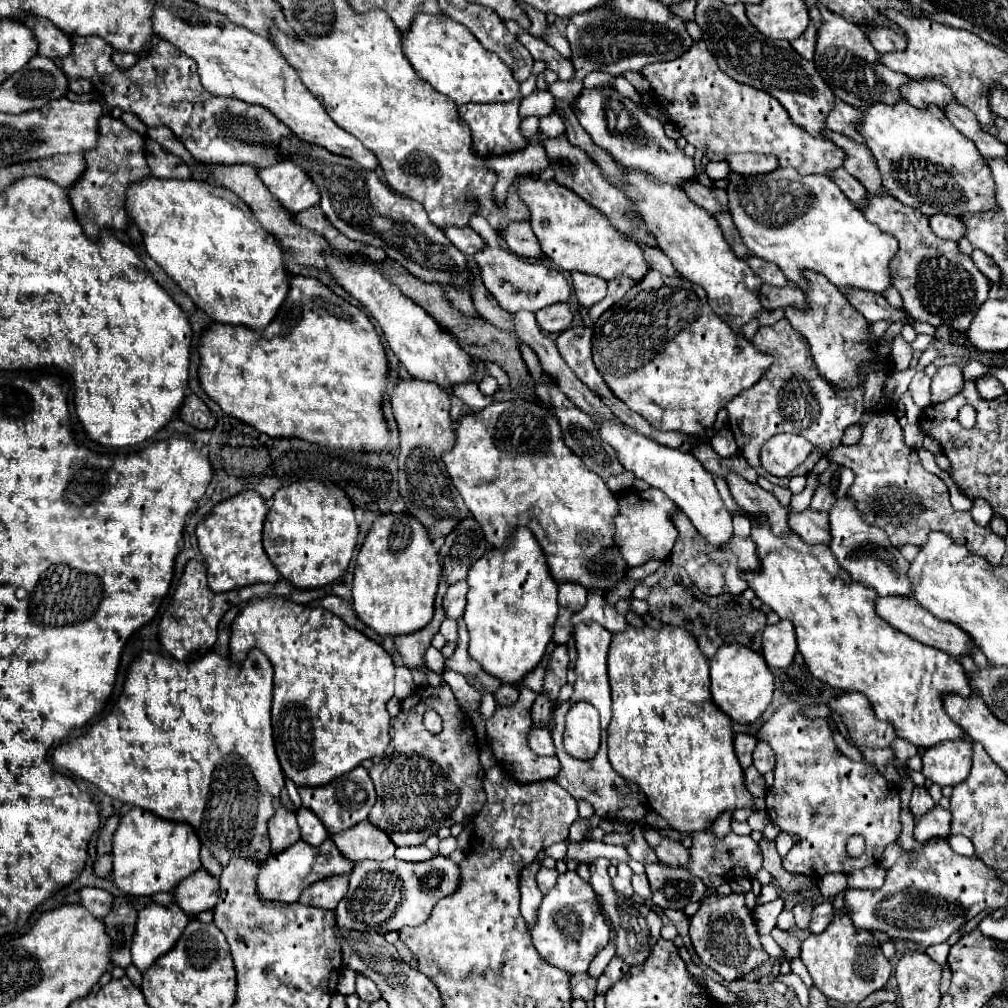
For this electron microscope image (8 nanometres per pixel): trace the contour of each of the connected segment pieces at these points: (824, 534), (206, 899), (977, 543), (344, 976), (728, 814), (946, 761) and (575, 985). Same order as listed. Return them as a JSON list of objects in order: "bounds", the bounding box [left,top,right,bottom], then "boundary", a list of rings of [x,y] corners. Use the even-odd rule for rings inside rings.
[{"bounds":[788,509,830,545],"boundary":[[[806,509],[802,513],[788,513],[788,525],[810,545],[816,545],[816,543],[828,545],[828,539],[830,539],[828,513],[818,513],[812,509]]]},{"bounds":[174,869,220,913],"boundary":[[[206,869],[192,873],[174,891],[176,903],[184,913],[200,913],[212,909],[220,897],[220,883]]]},{"bounds":[826,373,1006,565],"boundary":[[[870,373],[864,381],[864,403],[866,413],[862,417],[864,423],[864,435],[858,445],[840,445],[836,451],[828,451],[826,457],[832,463],[838,463],[840,467],[848,467],[854,471],[856,479],[852,487],[848,489],[848,495],[856,499],[860,509],[864,511],[864,519],[868,519],[872,525],[884,529],[888,533],[888,539],[892,545],[902,547],[906,543],[918,545],[928,539],[928,531],[944,531],[950,535],[956,543],[966,545],[968,551],[982,555],[988,559],[988,563],[998,565],[1006,553],[1006,541],[1004,537],[996,535],[988,525],[978,525],[970,511],[954,511],[950,505],[950,495],[946,483],[934,475],[928,473],[920,459],[916,449],[908,447],[902,435],[902,427],[898,425],[898,419],[890,409],[884,407],[884,381],[888,373]],[[878,409],[878,415],[872,417],[870,411]]]},{"bounds":[337,969,355,995],"boundary":[[[344,969],[340,973],[337,992],[342,993],[342,995],[350,995],[350,993],[355,993],[355,982],[355,972],[349,969]]]},{"bounds":[712,809,734,837],"boundary":[[[728,809],[728,811],[724,811],[724,815],[720,815],[716,821],[714,821],[714,825],[712,825],[712,829],[714,829],[714,833],[716,833],[716,837],[724,837],[728,831],[730,831],[730,821],[732,821],[732,813],[734,813],[734,809]]]},{"bounds":[922,739,972,785],"boundary":[[[956,739],[942,741],[928,747],[922,755],[922,773],[932,783],[958,785],[962,783],[972,767],[972,741]]]},{"bounds":[570,973,596,1001],"boundary":[[[574,973],[570,975],[570,983],[572,983],[572,997],[574,999],[584,999],[584,1001],[592,1001],[596,995],[596,977],[588,975],[588,973]]]}]

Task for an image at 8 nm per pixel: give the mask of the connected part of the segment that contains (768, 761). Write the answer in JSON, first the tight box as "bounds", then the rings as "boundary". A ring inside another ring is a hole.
{"bounds":[752,741,774,775],"boundary":[[[758,741],[756,743],[756,749],[752,753],[752,759],[754,759],[754,767],[764,775],[768,771],[774,769],[774,751],[768,743],[764,741]]]}

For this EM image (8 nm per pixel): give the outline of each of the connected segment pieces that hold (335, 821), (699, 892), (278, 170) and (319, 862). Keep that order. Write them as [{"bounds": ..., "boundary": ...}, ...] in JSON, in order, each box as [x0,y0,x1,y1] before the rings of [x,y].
[{"bounds":[298,767,376,833],"boundary":[[[356,767],[354,771],[322,785],[322,787],[298,787],[298,793],[300,793],[302,805],[308,807],[310,811],[314,811],[324,821],[324,825],[330,833],[344,831],[344,829],[352,827],[354,823],[364,821],[376,803],[376,791],[374,791],[372,779],[364,767]]]},{"bounds":[646,865,704,909],"boundary":[[[646,865],[646,877],[652,887],[652,903],[660,909],[684,909],[688,903],[702,901],[704,883],[684,869]]]},{"bounds":[258,161,320,213],"boundary":[[[282,161],[258,171],[262,183],[290,213],[300,213],[320,203],[320,191],[308,173],[294,161]]]},{"bounds":[258,837,354,903],"boundary":[[[328,837],[322,845],[318,847],[312,847],[308,843],[304,843],[302,839],[296,841],[292,847],[288,847],[286,851],[274,855],[268,859],[268,863],[262,867],[260,875],[258,875],[258,891],[260,891],[260,897],[262,899],[272,899],[272,901],[286,901],[286,903],[292,903],[292,901],[298,901],[300,893],[320,881],[320,879],[326,879],[326,877],[332,877],[332,875],[350,875],[352,869],[354,869],[354,861],[346,859],[338,849],[336,845],[332,843],[332,839]]]}]

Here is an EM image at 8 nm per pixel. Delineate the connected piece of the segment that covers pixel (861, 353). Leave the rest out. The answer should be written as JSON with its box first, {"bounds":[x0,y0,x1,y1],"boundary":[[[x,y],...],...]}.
{"bounds":[786,271,872,387],"boundary":[[[804,271],[804,279],[808,279],[806,293],[806,309],[798,307],[786,307],[786,319],[792,323],[792,327],[802,333],[810,343],[812,359],[820,371],[820,375],[836,385],[836,387],[856,387],[860,385],[860,375],[856,375],[856,369],[864,359],[872,357],[870,337],[866,333],[868,321],[854,311],[854,307],[844,299],[844,295],[838,291],[836,285],[828,283],[828,279],[814,271]]]}

